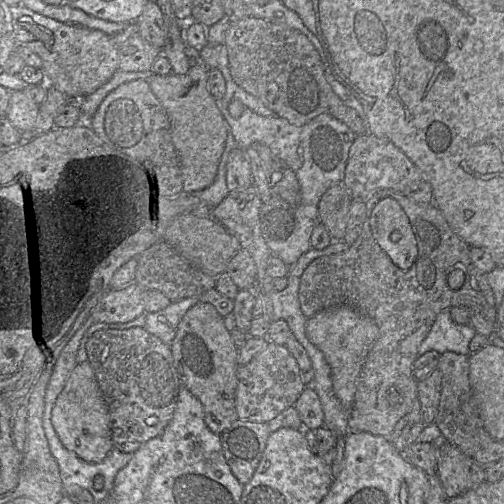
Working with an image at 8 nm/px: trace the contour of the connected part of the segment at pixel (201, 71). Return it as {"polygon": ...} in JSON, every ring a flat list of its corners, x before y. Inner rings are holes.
{"polygon":[[196,63,185,74,171,72,149,79,152,92,170,120,172,141,182,168,183,191,187,193,204,190,214,182,228,137,228,125,219,110,219,103,208,91,209,69,212,68]]}

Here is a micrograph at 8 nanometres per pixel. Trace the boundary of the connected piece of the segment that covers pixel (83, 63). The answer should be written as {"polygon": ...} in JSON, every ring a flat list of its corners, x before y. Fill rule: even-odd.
{"polygon":[[19,4,9,6,13,37,18,44,30,47,42,60,48,86,56,88,69,99,93,93,119,70,119,48,112,37,101,30,65,24]]}

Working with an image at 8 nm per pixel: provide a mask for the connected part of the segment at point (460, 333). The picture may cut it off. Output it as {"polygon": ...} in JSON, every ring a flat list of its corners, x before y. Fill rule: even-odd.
{"polygon":[[449,309,443,310,437,315,428,335,420,344,417,356,428,351,437,351,439,354,454,352,469,356,469,343,475,334,476,331,470,324,455,323]]}

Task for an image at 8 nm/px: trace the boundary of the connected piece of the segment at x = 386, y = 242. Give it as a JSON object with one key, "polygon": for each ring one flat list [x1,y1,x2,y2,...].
{"polygon":[[392,197,378,201,369,217,372,234,379,246,401,269,408,269,417,256,416,240,407,214]]}

